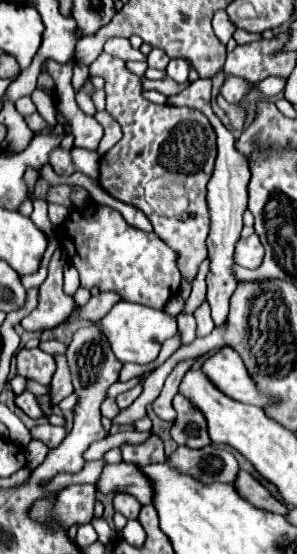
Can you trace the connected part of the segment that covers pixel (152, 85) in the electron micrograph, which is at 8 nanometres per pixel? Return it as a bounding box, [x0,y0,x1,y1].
[142,75,190,97]

